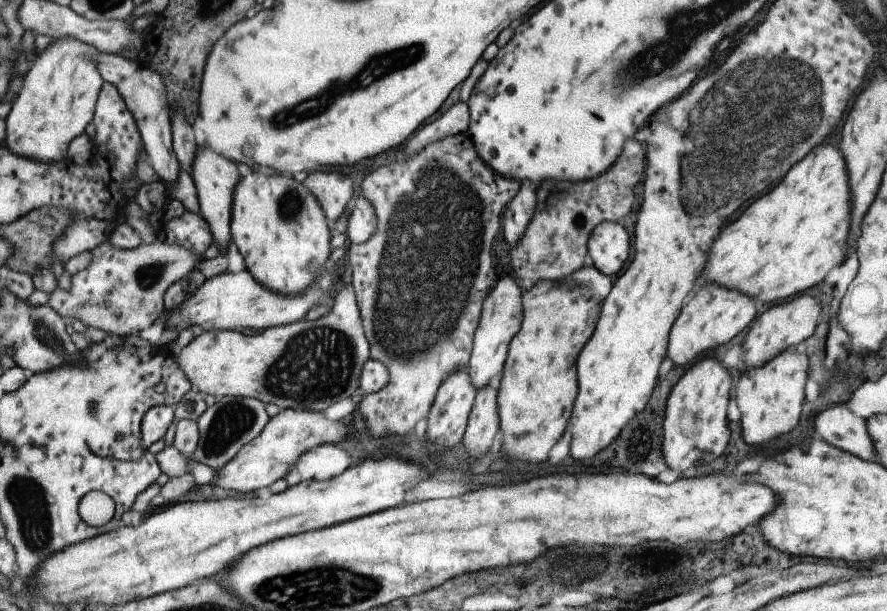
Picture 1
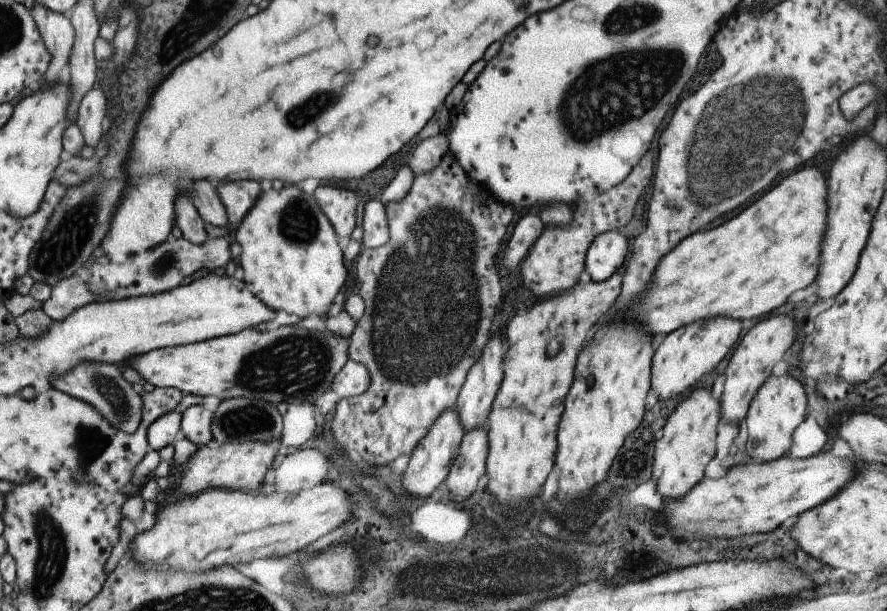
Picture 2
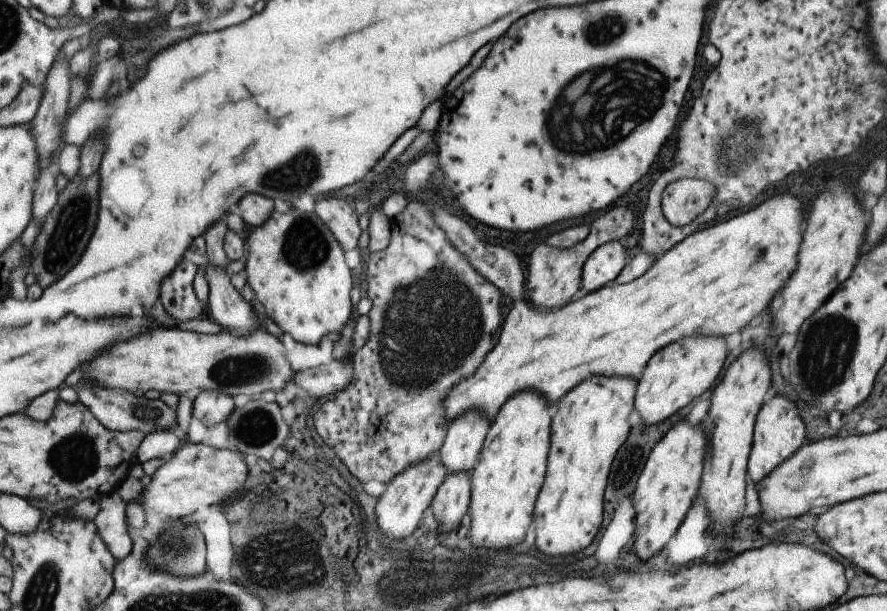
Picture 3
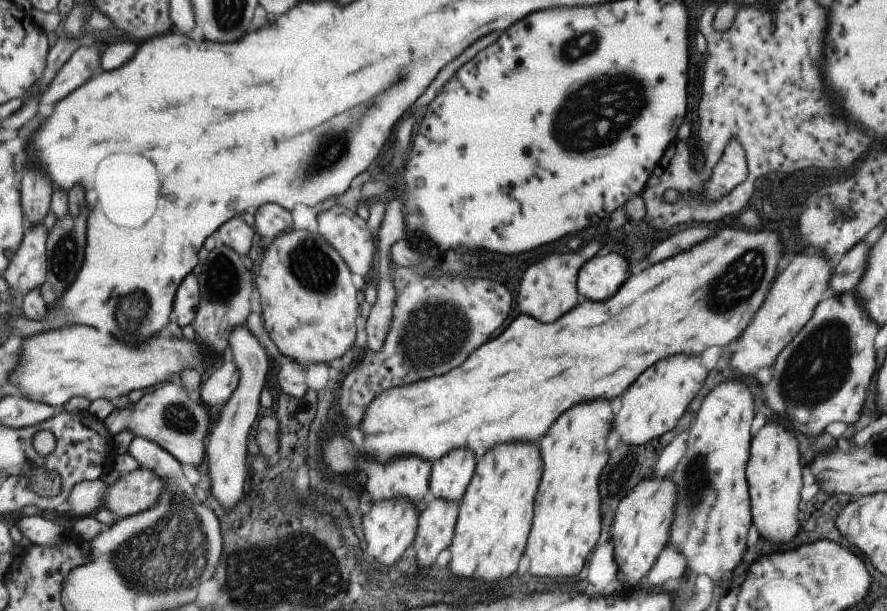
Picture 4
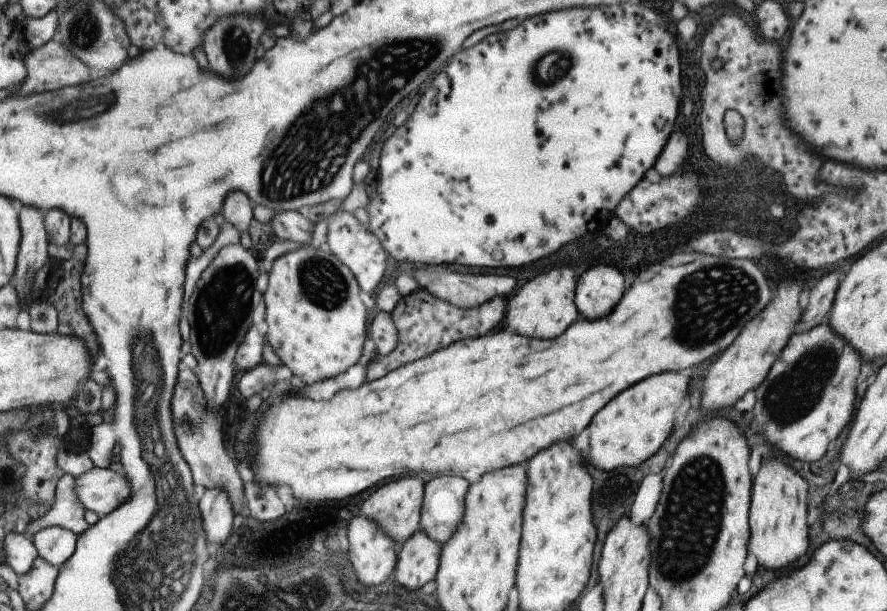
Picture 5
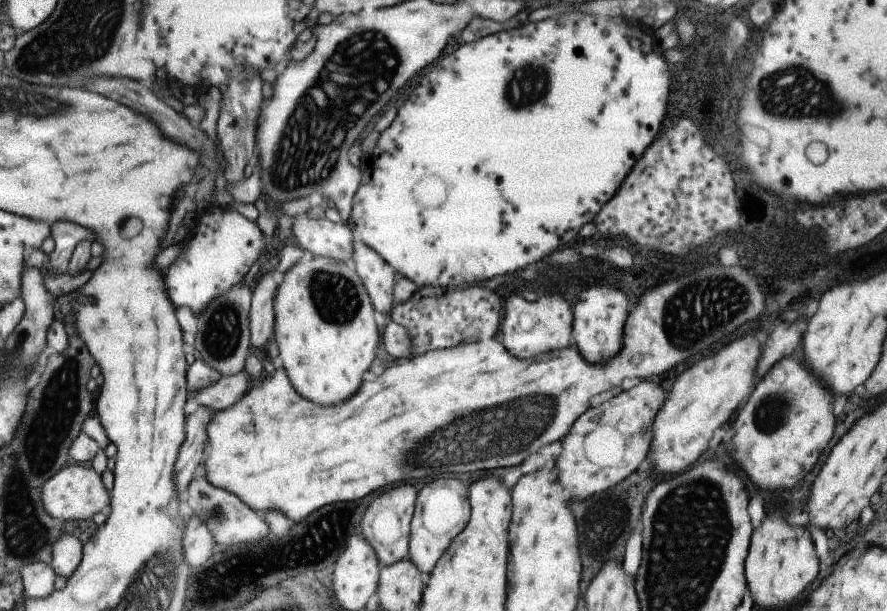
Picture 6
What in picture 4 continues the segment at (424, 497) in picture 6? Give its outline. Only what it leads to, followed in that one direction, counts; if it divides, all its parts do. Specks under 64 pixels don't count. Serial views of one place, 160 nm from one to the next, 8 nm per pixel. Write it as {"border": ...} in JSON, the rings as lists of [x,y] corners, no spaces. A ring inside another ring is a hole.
{"border":[[[455,448],[431,464],[428,488],[434,498],[459,502],[465,487],[473,476],[476,465],[473,452],[465,448]]]}

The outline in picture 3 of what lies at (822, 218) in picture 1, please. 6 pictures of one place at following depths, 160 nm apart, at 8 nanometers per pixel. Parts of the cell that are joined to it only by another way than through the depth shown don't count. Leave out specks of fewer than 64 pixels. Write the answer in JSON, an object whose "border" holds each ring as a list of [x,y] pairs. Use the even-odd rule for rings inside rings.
{"border":[[[789,192],[777,194],[753,210],[689,234],[685,240],[659,256],[655,264],[643,272],[643,276],[625,286],[595,290],[553,312],[535,312],[523,300],[515,302],[501,324],[501,336],[495,348],[487,354],[477,372],[469,376],[469,380],[457,382],[445,397],[446,425],[473,406],[493,418],[497,408],[521,388],[537,388],[541,394],[549,396],[551,402],[555,402],[569,388],[573,388],[573,384],[579,384],[593,374],[641,376],[641,368],[653,352],[685,334],[733,334],[755,314],[759,314],[793,274],[801,242],[801,222],[801,202]]]}

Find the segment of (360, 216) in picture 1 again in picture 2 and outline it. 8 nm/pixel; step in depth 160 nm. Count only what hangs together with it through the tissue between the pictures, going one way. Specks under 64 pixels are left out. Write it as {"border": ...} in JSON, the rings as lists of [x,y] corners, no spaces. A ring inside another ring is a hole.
{"border":[[[377,199],[364,204],[361,220],[362,248],[372,249],[382,245],[388,239],[388,226],[384,206]]]}

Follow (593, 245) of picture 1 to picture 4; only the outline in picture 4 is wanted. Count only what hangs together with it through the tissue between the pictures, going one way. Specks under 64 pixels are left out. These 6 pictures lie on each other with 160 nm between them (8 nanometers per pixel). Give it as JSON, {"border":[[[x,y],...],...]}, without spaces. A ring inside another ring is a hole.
{"border":[[[609,252],[585,261],[577,273],[577,292],[587,300],[609,298],[625,280],[627,260],[621,254]]]}

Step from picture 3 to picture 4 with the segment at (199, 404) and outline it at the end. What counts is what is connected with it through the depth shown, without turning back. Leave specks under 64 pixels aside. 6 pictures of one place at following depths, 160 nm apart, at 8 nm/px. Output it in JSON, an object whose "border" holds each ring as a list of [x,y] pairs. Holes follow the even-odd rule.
{"border":[[[227,357],[221,365],[209,373],[200,388],[201,400],[211,413],[221,414],[235,390],[239,378],[234,362]]]}

